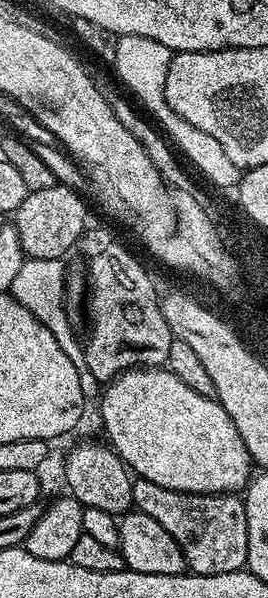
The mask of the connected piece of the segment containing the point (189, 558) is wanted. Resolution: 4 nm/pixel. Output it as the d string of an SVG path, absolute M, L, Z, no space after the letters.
M136 478L132 483L135 509L154 516L182 548L185 567L193 574L225 574L245 569L248 565L248 529L246 508L239 493L191 494L162 488L154 480Z

